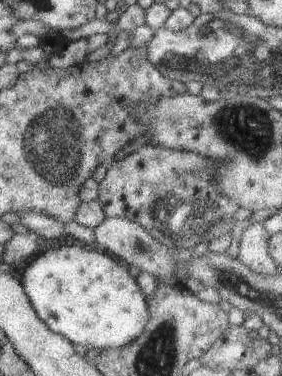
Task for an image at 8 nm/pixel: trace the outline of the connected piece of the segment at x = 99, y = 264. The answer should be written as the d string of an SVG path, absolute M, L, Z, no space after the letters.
M63 245L37 255L21 276L21 287L33 305L35 313L45 325L57 335L61 334L72 345L83 345L87 349L117 349L125 343L137 339L149 321L149 298L137 285L136 277L124 266L118 264L111 255L96 246Z

